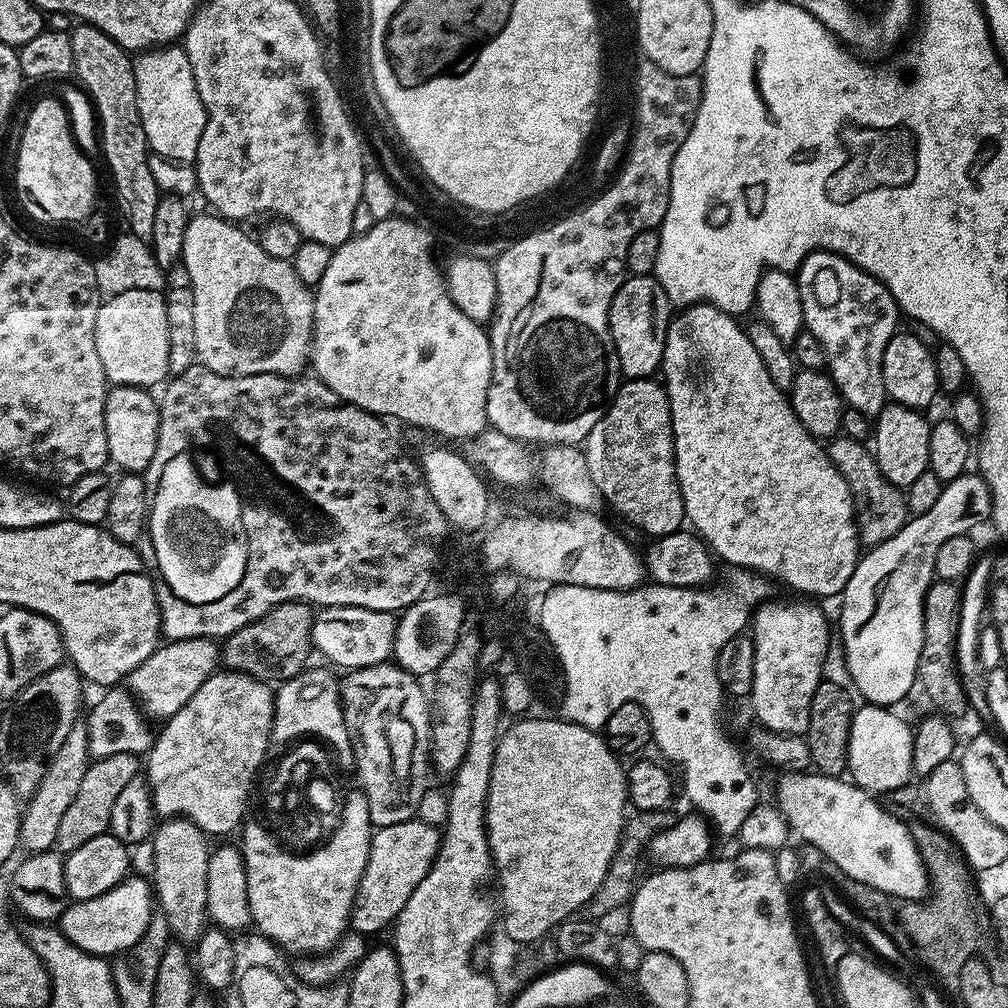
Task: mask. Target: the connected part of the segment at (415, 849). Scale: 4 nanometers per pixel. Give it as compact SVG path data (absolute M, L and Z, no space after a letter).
M413 818L375 829L372 835L370 855L362 878L359 880L355 902L352 904L349 925L353 931L372 936L386 926L395 923L406 901L414 889L429 872L440 848L441 831L432 825Z

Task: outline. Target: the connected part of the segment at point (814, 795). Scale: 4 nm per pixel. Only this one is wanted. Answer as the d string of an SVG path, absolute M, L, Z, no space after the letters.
M789 772L779 777L776 784L775 807L786 818L789 829L801 837L803 843L813 844L828 857L837 873L843 874L849 880L866 883L877 888L889 898L899 900L921 901L929 893L929 878L920 857L918 846L912 837L911 827L903 819L894 817L888 812L887 807L879 804L873 793L864 791L851 779L839 776L821 776L806 772Z

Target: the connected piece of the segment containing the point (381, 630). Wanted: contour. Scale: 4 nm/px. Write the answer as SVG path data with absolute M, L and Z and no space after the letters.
M324 606L312 618L312 646L329 660L329 665L337 664L343 670L369 668L385 663L392 656L396 622L397 617L391 612L366 610L358 606Z

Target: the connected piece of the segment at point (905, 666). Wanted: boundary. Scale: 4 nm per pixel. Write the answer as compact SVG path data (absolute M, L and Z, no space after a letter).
M965 474L945 483L938 502L934 502L934 507L926 510L926 514L912 516L902 526L902 530L894 534L894 538L886 538L886 542L871 545L861 555L839 601L840 640L844 643L844 664L852 679L851 687L857 693L860 691L868 699L865 701L869 705L896 706L912 687L917 687L916 671L924 637L924 595L934 579L934 558L938 546L942 546L942 542L949 538L969 535L973 531L971 528L978 527L983 520L987 521L991 514L992 495L983 476Z

